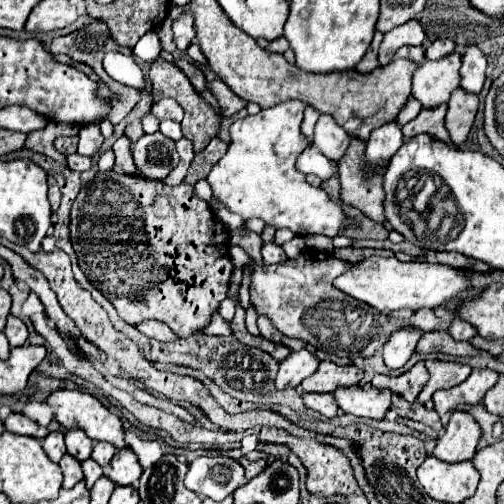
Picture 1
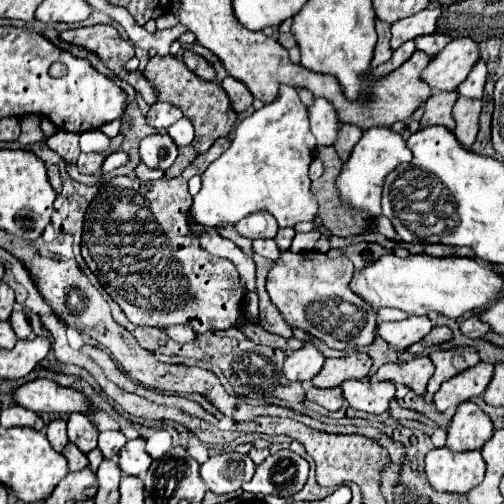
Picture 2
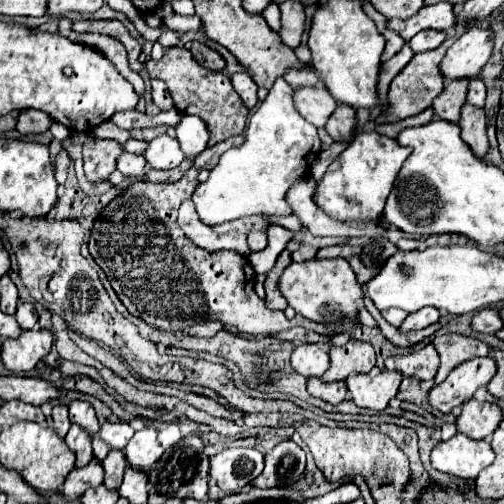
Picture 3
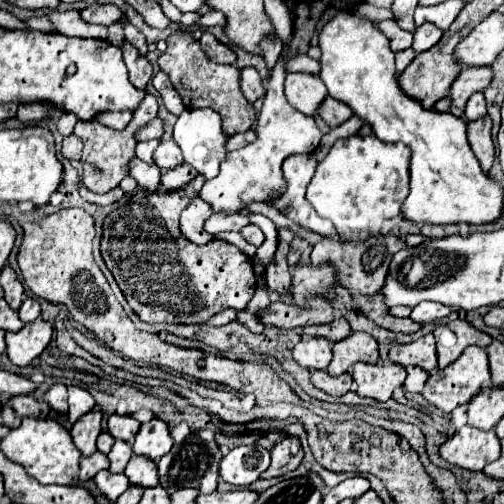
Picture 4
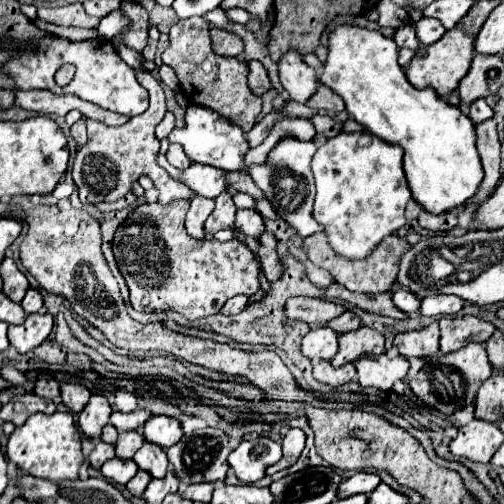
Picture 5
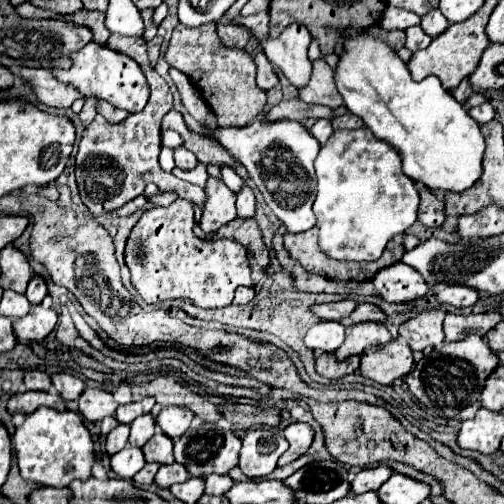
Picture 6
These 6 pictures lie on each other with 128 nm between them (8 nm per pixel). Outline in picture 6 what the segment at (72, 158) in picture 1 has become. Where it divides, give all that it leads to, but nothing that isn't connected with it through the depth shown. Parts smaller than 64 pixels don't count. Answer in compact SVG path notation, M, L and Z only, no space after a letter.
M112 34L106 42L112 50L130 56L142 68L148 84L150 84L150 100L146 108L138 114L130 114L120 124L108 124L100 114L94 122L84 130L84 136L78 146L76 154L76 182L80 188L80 198L84 206L94 214L100 216L104 212L112 212L114 208L130 202L132 198L144 194L144 186L154 182L162 192L176 192L180 198L190 200L198 208L204 206L206 194L199 186L164 172L158 164L160 154L160 122L166 112L172 110L172 94L164 78L156 74L152 64L148 62L146 42L144 38L130 38L122 34Z

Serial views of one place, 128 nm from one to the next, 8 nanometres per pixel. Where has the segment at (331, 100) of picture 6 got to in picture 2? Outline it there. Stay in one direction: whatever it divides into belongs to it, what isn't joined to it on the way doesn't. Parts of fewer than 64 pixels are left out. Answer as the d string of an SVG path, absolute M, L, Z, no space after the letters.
M340 124L340 132L338 132L338 140L336 140L334 148L336 148L336 152L338 152L338 156L340 156L342 162L346 162L350 158L350 152L356 146L356 142L360 140L360 136L362 136L360 128L350 126L350 124L348 126Z

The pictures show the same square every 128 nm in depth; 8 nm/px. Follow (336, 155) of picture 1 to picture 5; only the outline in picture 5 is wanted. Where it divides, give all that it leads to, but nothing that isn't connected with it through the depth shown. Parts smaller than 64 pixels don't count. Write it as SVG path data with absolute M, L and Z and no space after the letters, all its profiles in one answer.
M290 52L280 60L280 82L284 90L290 94L290 100L306 104L308 98L318 90L318 76L316 72L302 62L302 56L296 56L296 52Z

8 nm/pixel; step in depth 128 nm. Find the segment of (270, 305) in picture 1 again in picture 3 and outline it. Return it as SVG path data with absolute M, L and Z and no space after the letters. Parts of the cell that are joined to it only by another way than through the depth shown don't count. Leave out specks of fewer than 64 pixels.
M344 258L332 260L306 260L306 262L290 262L290 266L282 272L278 280L278 288L286 298L288 306L296 310L296 314L320 322L330 328L330 332L350 332L358 324L358 310L364 298L362 286L358 286L356 276L350 264Z

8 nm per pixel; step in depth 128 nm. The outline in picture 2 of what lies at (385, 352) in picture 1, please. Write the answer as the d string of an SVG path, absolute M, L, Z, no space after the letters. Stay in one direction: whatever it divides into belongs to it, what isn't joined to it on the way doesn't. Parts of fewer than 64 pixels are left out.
M410 316L400 322L378 324L378 336L382 336L396 352L408 350L412 344L420 342L432 330L428 316Z

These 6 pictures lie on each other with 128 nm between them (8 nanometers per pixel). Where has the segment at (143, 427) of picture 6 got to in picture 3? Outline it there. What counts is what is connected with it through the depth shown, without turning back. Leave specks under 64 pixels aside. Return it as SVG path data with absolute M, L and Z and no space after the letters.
M110 450L108 456L102 460L102 466L104 466L104 486L108 490L118 490L122 484L122 474L126 470L124 454Z

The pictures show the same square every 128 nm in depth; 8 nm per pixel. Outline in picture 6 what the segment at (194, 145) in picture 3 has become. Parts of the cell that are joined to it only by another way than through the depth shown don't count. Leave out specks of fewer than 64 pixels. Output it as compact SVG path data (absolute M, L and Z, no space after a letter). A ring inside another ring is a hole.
M264 120L252 122L242 128L222 128L206 126L206 136L218 142L228 154L238 160L254 180L256 188L262 192L266 204L276 214L276 218L288 228L288 232L298 234L306 232L316 224L312 204L316 196L316 176L314 176L314 158L318 156L318 140L300 124L292 120L280 120L276 124L264 124ZM166 130L166 132L162 132L162 144L168 146L168 148L178 148L178 146L184 144L184 140L182 140L182 136L178 132ZM270 148L282 148L282 152L268 156Z

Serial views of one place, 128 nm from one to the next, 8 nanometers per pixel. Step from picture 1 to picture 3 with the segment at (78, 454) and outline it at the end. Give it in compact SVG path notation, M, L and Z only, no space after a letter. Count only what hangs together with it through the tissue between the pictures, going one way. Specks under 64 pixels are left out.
M74 400L70 404L70 422L78 424L90 436L98 434L98 430L100 430L100 424L98 424L94 408L90 406L90 402L84 402L84 400Z

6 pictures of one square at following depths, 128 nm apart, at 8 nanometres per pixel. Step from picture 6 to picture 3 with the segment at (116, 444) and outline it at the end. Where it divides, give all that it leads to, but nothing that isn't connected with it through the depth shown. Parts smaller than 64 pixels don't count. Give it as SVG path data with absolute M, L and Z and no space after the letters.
M92 460L88 466L84 466L84 468L74 468L74 470L66 476L66 480L64 480L62 488L60 488L60 494L62 494L68 502L72 502L72 500L80 498L88 488L100 486L100 484L102 484L102 476L104 476L102 464L96 462L96 460Z

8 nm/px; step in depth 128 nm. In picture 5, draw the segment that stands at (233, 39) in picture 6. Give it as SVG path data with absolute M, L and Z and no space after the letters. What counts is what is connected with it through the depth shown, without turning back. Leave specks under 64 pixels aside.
M212 28L210 30L210 40L212 40L212 50L216 54L220 54L220 56L236 58L244 50L244 44L242 44L242 40L236 34L220 30L220 28Z

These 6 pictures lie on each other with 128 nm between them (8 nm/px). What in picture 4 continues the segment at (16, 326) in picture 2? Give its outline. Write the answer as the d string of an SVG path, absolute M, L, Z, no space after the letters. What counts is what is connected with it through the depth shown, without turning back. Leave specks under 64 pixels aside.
M24 298L20 310L18 310L18 316L24 324L28 322L34 322L38 316L40 316L40 304L36 298Z

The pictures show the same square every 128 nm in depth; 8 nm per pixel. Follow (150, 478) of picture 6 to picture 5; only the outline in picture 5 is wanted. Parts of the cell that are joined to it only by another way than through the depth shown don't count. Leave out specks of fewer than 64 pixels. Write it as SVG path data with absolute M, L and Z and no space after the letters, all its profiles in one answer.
M138 472L138 474L136 474L136 476L126 484L126 490L128 490L132 496L140 498L140 496L144 494L148 482L150 482L150 476L148 476L146 472Z

